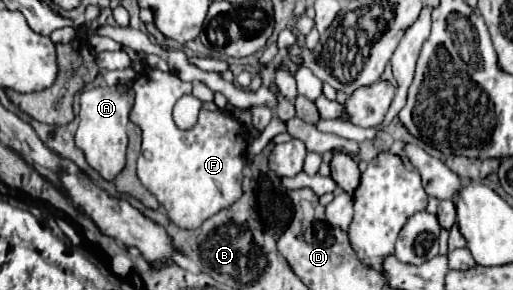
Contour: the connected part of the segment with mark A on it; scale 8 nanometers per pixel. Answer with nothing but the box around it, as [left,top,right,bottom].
[75,84,133,180]

